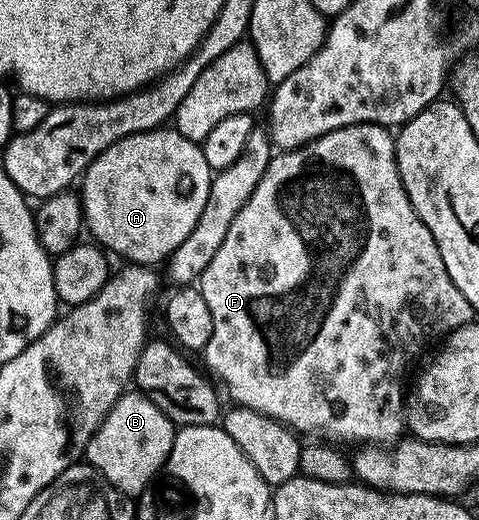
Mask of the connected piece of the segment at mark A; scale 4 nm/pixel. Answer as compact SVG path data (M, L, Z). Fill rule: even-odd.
M161 127L118 139L118 143L106 147L106 151L90 163L79 186L78 196L87 232L92 232L97 237L93 238L109 254L125 257L125 262L159 266L159 261L160 264L167 262L186 235L194 231L194 223L198 223L198 215L202 215L202 207L206 207L206 195L210 195L213 176L214 170L206 163L203 148L177 133L175 128Z

